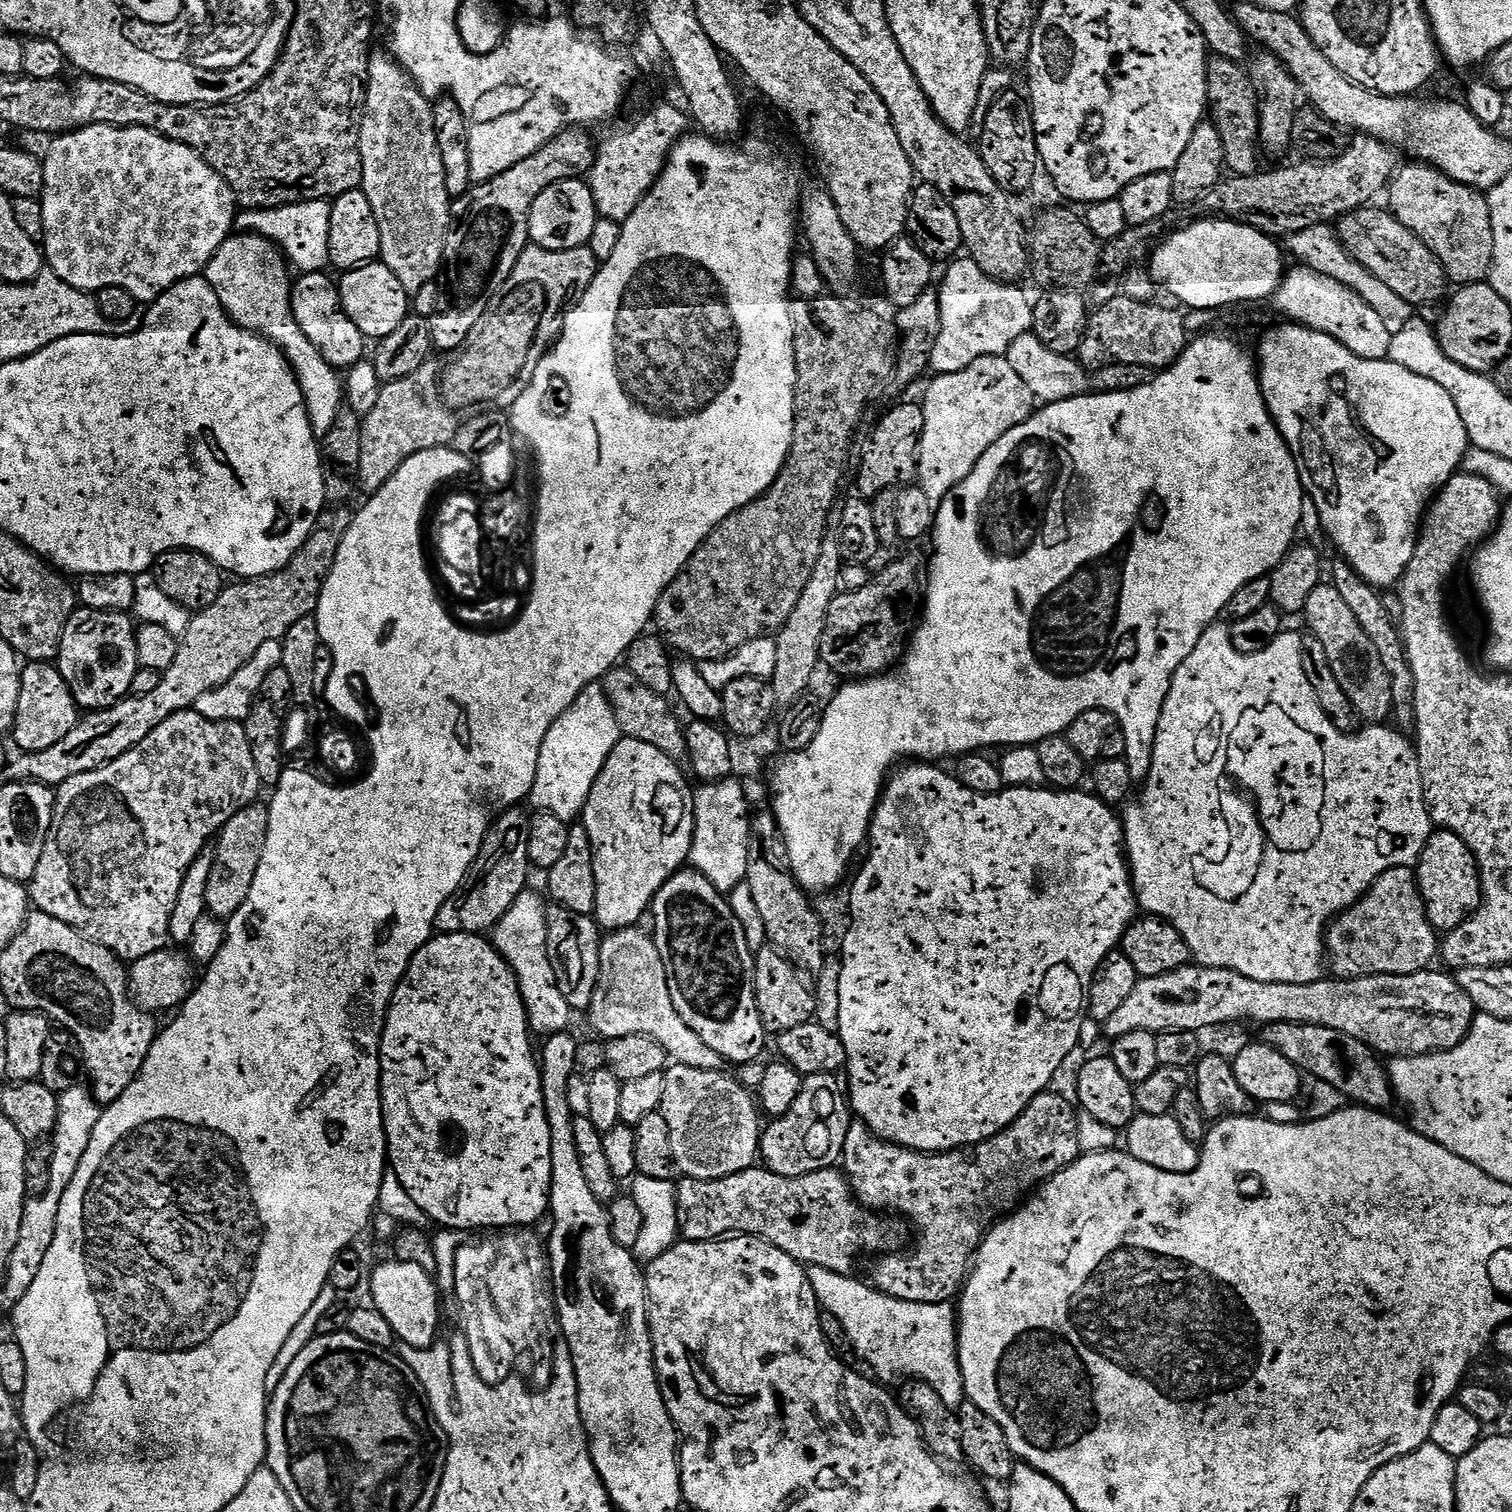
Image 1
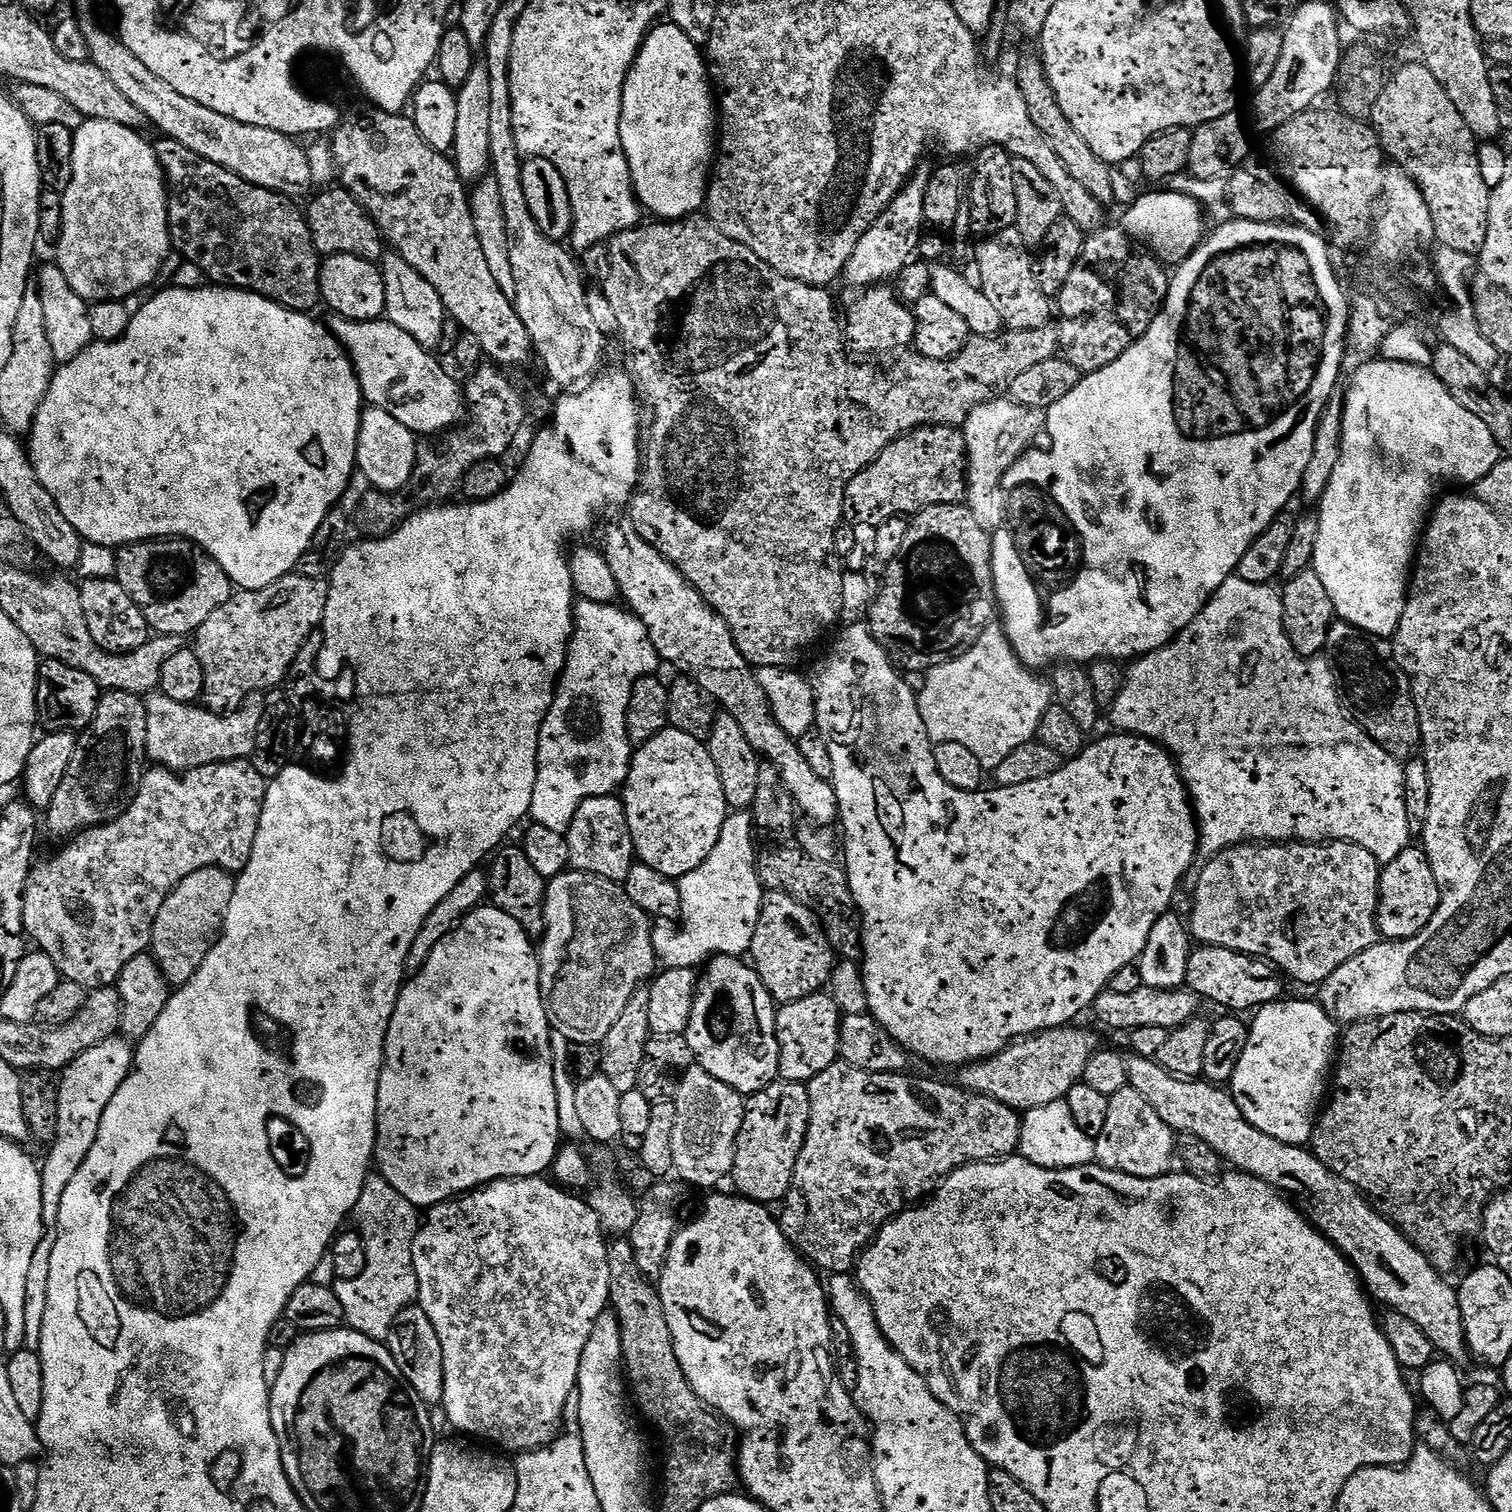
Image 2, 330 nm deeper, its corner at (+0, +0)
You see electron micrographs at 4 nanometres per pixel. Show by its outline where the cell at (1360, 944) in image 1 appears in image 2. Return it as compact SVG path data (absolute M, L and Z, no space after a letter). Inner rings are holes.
M1344 840L1324 842L1249 842L1227 852L1211 857L1207 861L1204 873L1200 876L1200 897L1192 904L1192 920L1190 916L1190 935L1197 945L1219 946L1226 950L1241 952L1247 956L1254 956L1257 960L1266 960L1275 966L1285 977L1297 980L1300 984L1319 986L1324 983L1338 966L1350 962L1362 950L1370 950L1381 939L1380 927L1376 921L1378 906L1380 905L1380 873L1382 865L1370 850L1357 844L1347 844Z

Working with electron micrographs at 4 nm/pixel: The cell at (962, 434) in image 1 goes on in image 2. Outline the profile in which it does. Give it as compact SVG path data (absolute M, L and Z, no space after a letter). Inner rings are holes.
M1011 398L991 400L978 406L962 426L968 451L968 495L966 503L978 521L978 526L989 534L1005 527L1010 520L1010 497L1004 490L1004 476L1046 428L1046 412L1043 408L1027 408L1015 404Z

